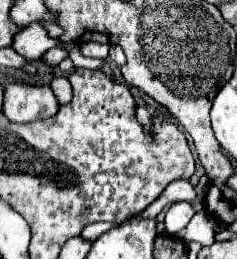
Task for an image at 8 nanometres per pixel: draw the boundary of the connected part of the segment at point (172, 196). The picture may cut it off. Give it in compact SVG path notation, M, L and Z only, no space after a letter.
M172 181L172 183L164 189L164 193L162 193L148 209L142 211L142 215L144 215L144 217L146 217L146 215L156 217L166 205L176 203L176 201L186 201L186 203L190 203L196 213L204 211L204 203L202 203L202 199L198 199L198 195L196 195L194 187L190 185L190 181Z

